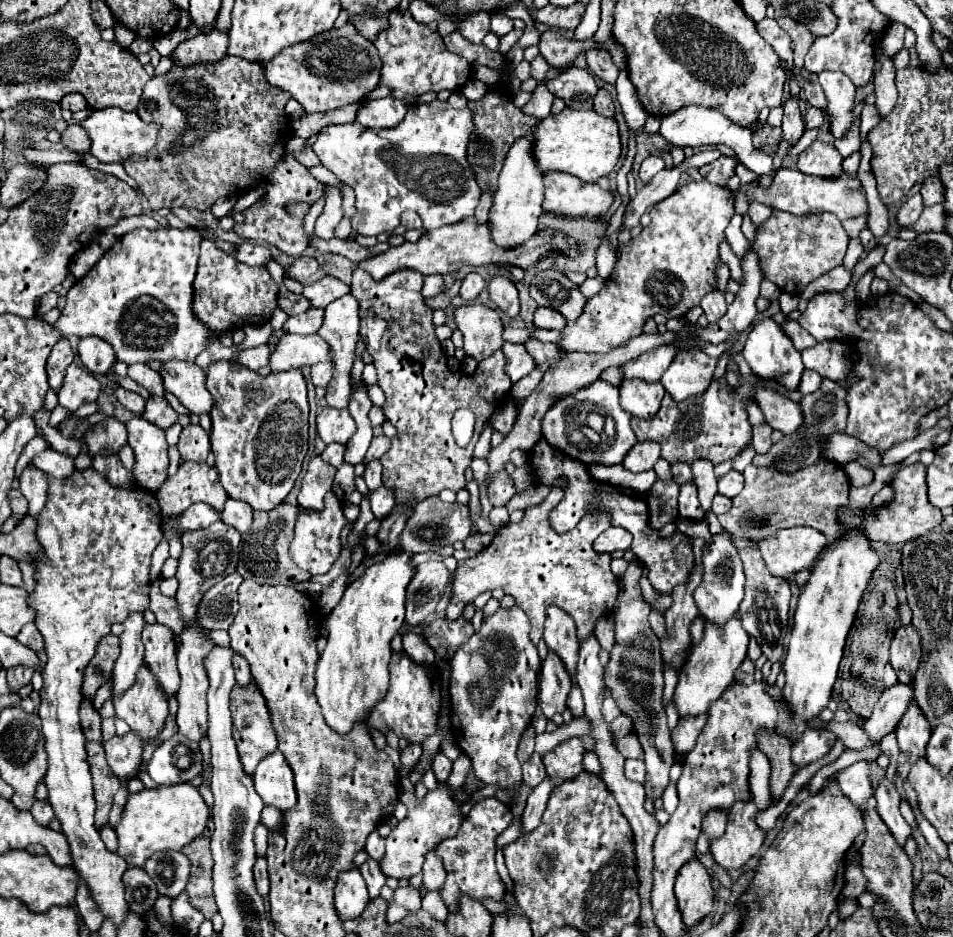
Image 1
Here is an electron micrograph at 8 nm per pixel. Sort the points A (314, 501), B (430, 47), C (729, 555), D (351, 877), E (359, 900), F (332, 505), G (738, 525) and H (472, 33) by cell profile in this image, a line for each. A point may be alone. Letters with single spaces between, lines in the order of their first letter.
A
B
C
D E
F
G
H

